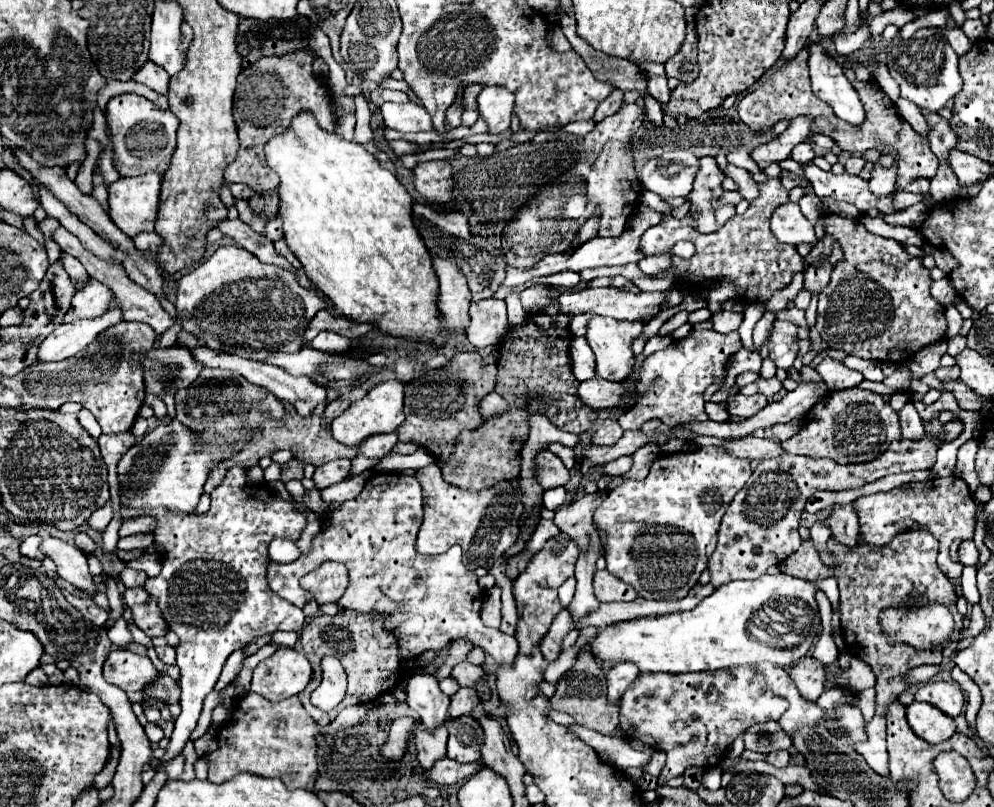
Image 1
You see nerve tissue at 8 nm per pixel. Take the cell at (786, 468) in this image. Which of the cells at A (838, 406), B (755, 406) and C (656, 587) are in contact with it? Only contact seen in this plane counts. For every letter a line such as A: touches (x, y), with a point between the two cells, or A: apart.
A: touches (836, 461)
B: apart
C: touches (723, 516)

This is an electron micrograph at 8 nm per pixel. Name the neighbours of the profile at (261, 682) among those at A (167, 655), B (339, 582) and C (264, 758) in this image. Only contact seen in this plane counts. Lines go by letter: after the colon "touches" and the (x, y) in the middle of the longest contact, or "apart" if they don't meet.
A: apart
B: apart
C: touches (269, 699)

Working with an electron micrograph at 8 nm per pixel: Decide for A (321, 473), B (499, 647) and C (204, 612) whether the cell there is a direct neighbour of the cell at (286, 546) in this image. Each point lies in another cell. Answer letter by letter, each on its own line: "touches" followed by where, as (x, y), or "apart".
A: apart
B: touches (284, 563)
C: touches (276, 537)

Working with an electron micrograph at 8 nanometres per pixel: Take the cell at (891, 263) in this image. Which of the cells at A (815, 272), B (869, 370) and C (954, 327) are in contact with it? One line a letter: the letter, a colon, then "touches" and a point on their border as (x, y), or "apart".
A: touches (838, 261)
B: touches (864, 357)
C: touches (946, 321)

